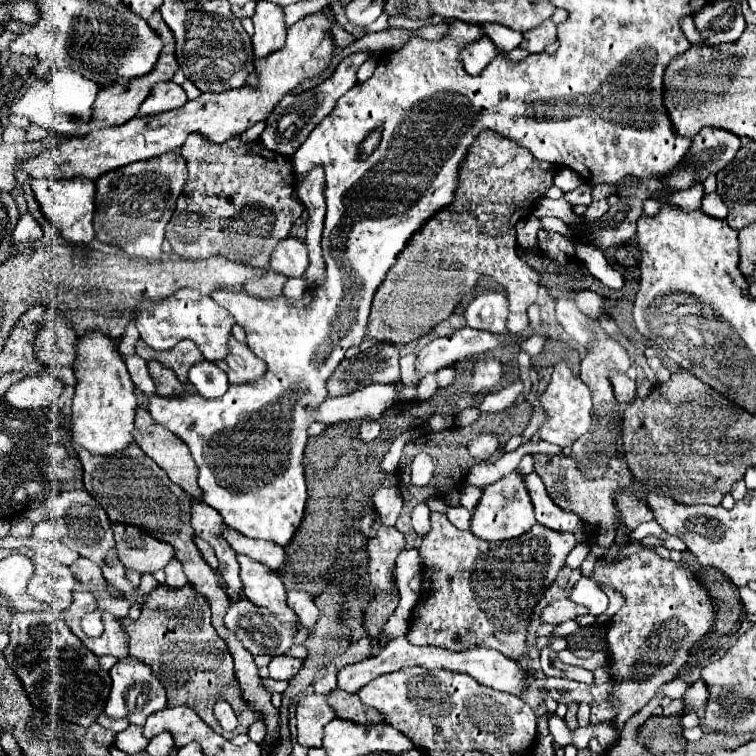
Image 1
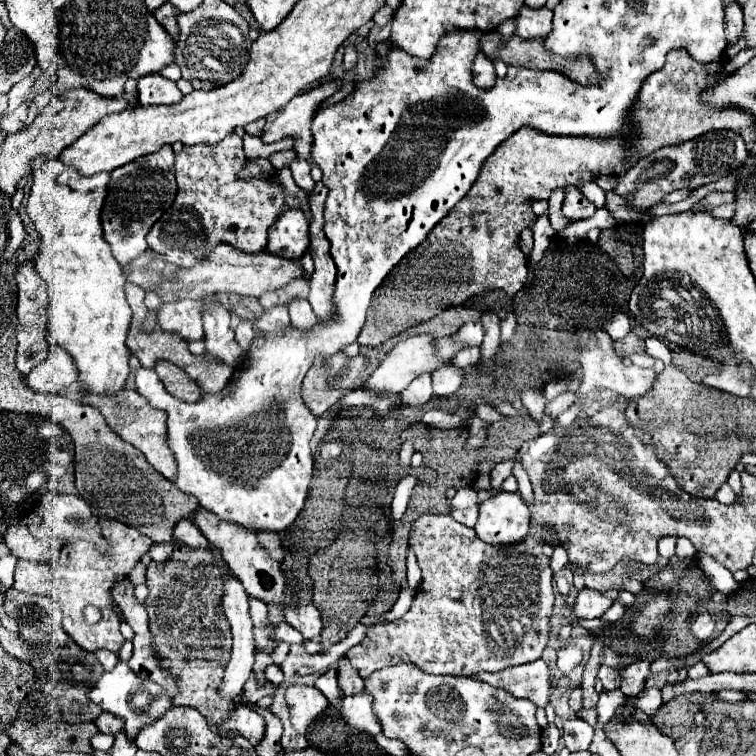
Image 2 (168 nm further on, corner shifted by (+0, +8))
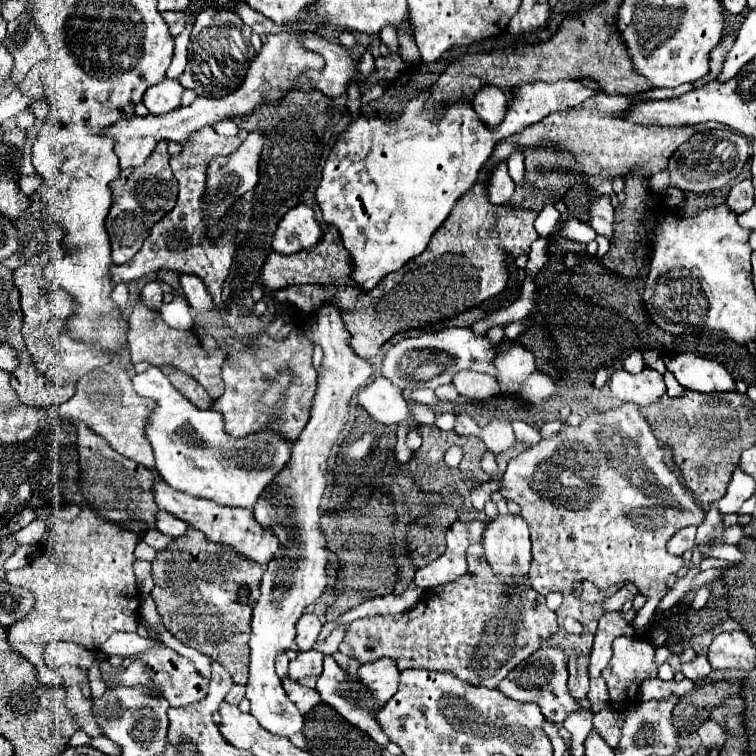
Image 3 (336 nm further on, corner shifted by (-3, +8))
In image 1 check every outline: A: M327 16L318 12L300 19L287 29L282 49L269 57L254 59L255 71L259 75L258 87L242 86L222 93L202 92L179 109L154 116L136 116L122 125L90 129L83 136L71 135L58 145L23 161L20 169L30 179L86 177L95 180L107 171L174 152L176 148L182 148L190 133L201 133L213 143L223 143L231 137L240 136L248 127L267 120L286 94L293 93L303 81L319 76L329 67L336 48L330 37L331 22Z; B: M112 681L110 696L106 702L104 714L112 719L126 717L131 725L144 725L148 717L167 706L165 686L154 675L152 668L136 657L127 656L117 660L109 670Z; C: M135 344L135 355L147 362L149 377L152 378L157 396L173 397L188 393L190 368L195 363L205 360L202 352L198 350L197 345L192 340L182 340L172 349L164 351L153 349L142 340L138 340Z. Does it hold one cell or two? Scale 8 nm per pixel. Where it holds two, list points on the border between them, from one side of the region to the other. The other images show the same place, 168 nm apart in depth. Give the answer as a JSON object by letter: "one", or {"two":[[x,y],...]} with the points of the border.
{"A":"one","B":"one","C":{"two":[[146,361],[158,360],[167,366],[181,382],[187,385]]}}

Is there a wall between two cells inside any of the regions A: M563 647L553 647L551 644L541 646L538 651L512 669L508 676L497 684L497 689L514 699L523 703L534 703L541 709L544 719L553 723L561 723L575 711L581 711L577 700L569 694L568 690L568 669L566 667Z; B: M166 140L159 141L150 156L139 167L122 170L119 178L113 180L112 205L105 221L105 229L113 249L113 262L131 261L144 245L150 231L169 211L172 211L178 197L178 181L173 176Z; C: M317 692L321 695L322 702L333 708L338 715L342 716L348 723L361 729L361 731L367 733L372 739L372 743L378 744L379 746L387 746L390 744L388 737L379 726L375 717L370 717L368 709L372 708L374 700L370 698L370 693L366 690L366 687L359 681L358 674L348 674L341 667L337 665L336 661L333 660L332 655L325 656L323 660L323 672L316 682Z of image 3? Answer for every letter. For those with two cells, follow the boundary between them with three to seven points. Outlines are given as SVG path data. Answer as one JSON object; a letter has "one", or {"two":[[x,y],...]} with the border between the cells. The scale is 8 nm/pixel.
{"A":"one","B":"one","C":"one"}

